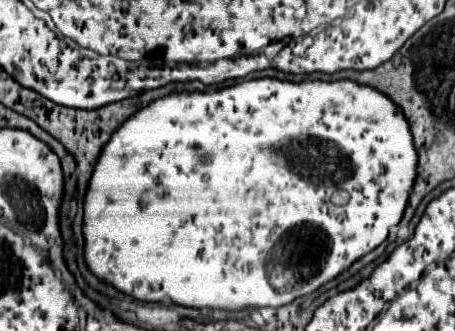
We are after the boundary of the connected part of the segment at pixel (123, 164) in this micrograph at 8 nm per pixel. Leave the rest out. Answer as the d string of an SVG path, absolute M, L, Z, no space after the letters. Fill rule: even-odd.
M261 78L245 80L233 88L213 92L173 92L137 112L137 116L133 116L129 124L123 124L121 130L117 130L117 136L105 144L105 152L101 152L101 160L97 160L97 172L93 172L93 180L89 180L89 192L85 194L85 260L95 276L143 302L231 312L263 306L279 308L297 296L315 292L319 286L349 268L355 260L379 246L387 238L389 228L399 224L405 212L405 200L409 196L409 188L413 188L413 176L417 176L417 152L413 148L409 124L403 112L375 88L365 88L361 84L353 84L351 80L305 80L293 84L275 78ZM335 190L349 192L349 204L333 204L331 194Z

